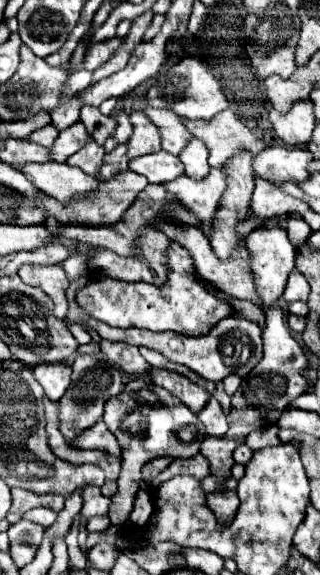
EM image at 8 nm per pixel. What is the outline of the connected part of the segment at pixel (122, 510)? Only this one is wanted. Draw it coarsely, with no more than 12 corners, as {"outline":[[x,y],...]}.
{"outline":[[143,378],[107,400],[103,422],[121,446],[109,520],[123,526],[141,466],[191,458],[203,436],[179,438],[197,414]]}

